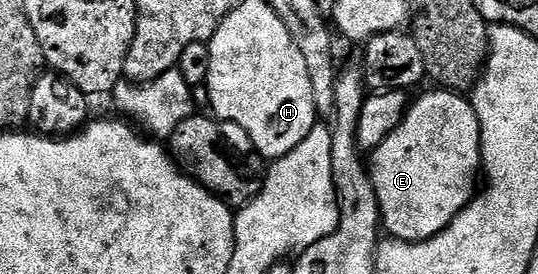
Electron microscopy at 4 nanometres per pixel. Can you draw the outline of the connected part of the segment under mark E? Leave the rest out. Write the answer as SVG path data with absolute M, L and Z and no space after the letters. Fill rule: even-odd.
M446 89L434 90L421 96L416 103L414 100L401 125L397 125L397 129L393 129L393 133L389 133L389 137L369 155L369 174L373 189L377 189L382 226L388 236L410 243L421 243L444 231L475 198L481 179L483 134L470 98Z

